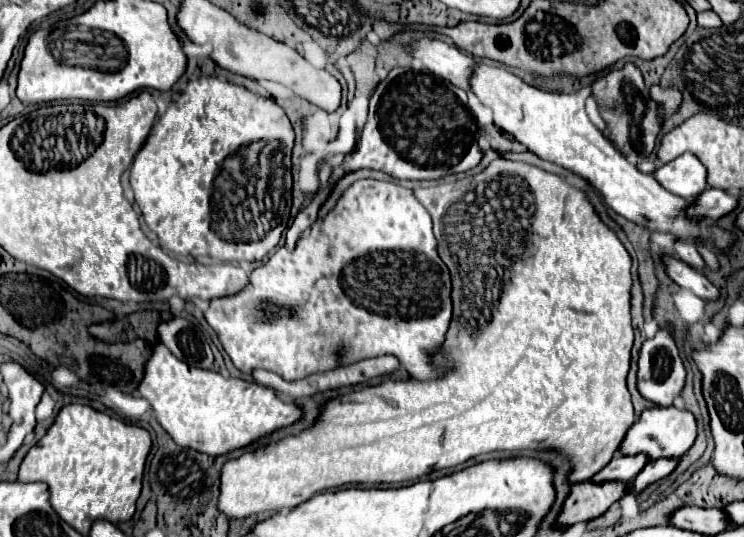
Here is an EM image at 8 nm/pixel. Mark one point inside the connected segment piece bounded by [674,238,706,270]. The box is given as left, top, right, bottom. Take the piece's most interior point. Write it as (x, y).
(684, 250)

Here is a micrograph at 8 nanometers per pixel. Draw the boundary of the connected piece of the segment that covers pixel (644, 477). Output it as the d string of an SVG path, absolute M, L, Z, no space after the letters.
M662 458L662 460L648 462L646 468L642 468L640 476L636 476L636 478L630 482L632 488L628 488L628 494L640 494L648 484L652 484L652 482L656 482L656 480L668 476L668 474L676 468L676 464L678 464L678 460L664 460L664 458Z

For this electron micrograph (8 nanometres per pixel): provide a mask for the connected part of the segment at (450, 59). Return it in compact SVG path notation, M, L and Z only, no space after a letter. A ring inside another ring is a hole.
M422 38L414 44L414 56L420 58L436 76L470 92L468 76L472 76L472 68L476 68L476 62L470 54L464 54L446 42Z

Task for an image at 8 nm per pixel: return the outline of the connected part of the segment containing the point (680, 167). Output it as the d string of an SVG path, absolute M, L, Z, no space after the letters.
M682 154L676 160L658 166L652 176L660 186L686 200L692 200L706 188L706 168L692 154Z

